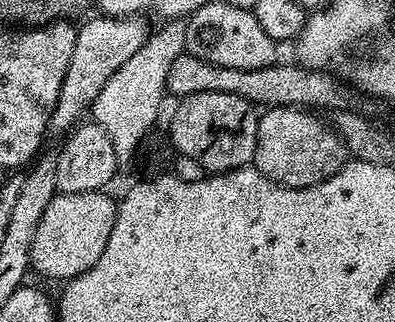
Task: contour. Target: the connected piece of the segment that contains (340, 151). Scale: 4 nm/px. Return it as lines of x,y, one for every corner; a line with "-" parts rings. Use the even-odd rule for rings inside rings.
295,106
268,107
257,119
257,143
252,160
255,169
281,186
291,188
307,188
335,176
346,164
347,151
332,125
328,121
320,122
316,116

